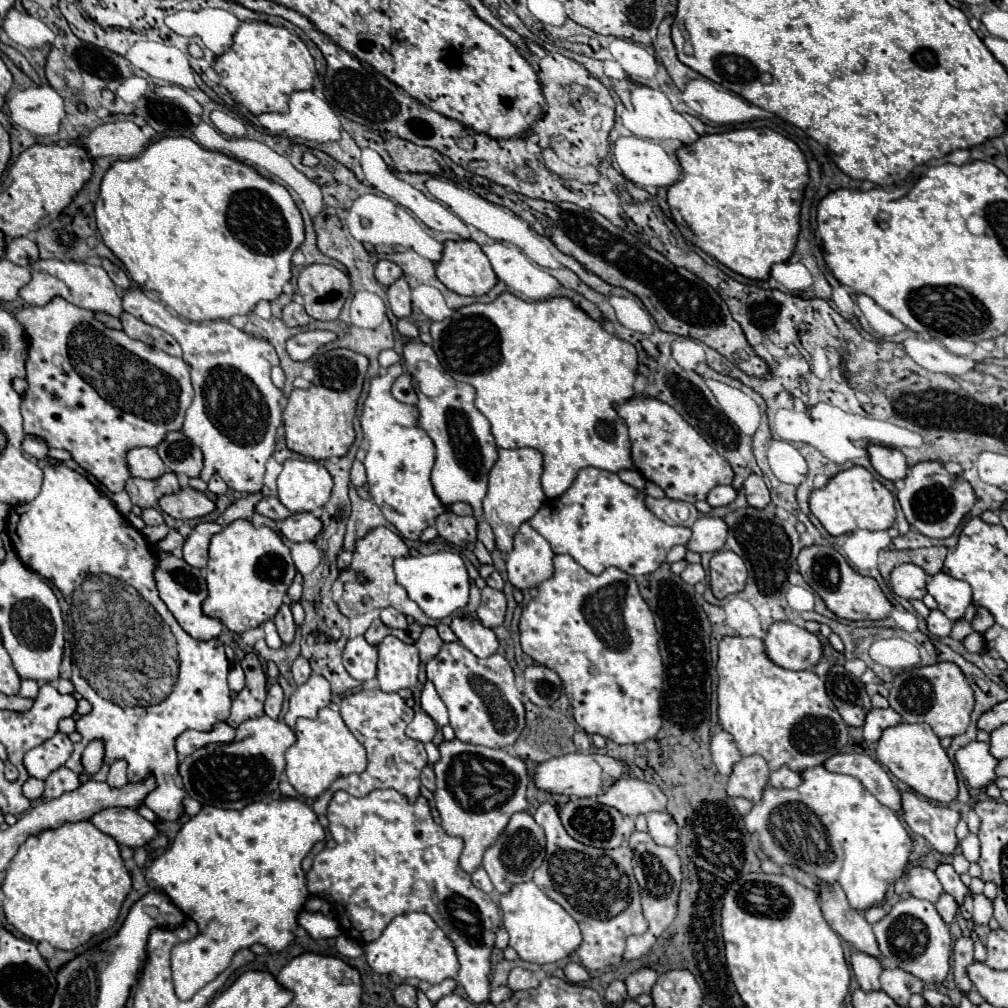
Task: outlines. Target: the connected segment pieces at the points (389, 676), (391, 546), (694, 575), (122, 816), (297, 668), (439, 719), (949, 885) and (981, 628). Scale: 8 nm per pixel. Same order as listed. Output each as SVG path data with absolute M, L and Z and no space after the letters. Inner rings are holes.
M386 636L378 646L376 680L382 692L398 692L418 682L420 658L416 646L404 644L394 636Z
M384 526L370 530L364 538L360 538L356 542L356 548L352 550L352 562L344 570L340 570L340 574L338 574L338 580L344 584L342 598L338 600L338 610L346 618L352 618L352 616L370 612L374 608L392 606L398 612L402 612L404 616L414 618L422 626L436 626L440 622L450 625L452 621L451 616L442 620L432 620L432 618L424 616L424 612L420 612L420 608L412 600L408 600L408 594L404 592L404 588L400 588L396 584L396 580L392 576L392 560L396 560L396 556L406 556L406 554L408 554L408 548L402 542L402 538L398 534L394 534L392 530L384 528Z
M690 564L690 566L686 566L686 570L680 574L680 578L686 582L686 584L696 584L696 582L700 582L700 580L704 580L704 568L700 566L700 564Z
M106 808L90 820L100 832L112 836L120 846L128 848L146 846L158 834L156 826L132 808Z
M298 656L294 660L294 664L292 664L292 676L294 676L296 684L304 684L310 678L310 674L312 674L312 668L310 668L308 660L302 658L302 656Z
M426 682L424 690L422 690L422 698L420 698L420 706L422 710L436 722L436 726L444 728L448 724L448 712L444 708L444 702L440 700L440 696L436 694L436 690L432 688L432 684Z
M942 864L942 866L936 868L936 876L938 876L938 880L942 882L944 890L956 900L956 904L962 906L964 900L966 900L968 888L964 886L964 882L962 882L960 876L956 874L956 870L954 870L950 864Z
M978 606L976 618L972 620L972 628L974 628L976 632L984 634L992 624L994 624L994 616L990 614L990 610L988 610L988 608L984 608L984 606Z

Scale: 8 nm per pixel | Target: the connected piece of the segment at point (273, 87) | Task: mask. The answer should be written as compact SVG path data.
M242 22L234 34L232 48L216 58L214 70L220 76L220 86L254 116L264 112L286 112L288 94L310 90L314 82L314 58L306 44L286 28L270 26L266 22Z

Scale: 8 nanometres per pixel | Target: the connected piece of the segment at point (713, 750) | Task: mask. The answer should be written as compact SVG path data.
M724 730L716 732L712 736L712 742L710 742L710 756L718 768L720 774L724 776L730 776L732 772L732 766L736 764L736 760L740 760L740 752L736 748L736 742L732 740L732 736Z

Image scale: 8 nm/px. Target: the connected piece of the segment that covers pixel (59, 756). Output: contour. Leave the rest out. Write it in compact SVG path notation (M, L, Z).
M58 732L56 736L48 738L44 744L28 750L24 756L24 766L32 778L46 780L50 776L50 772L54 772L56 768L66 764L70 754L72 754L70 738L62 732Z

